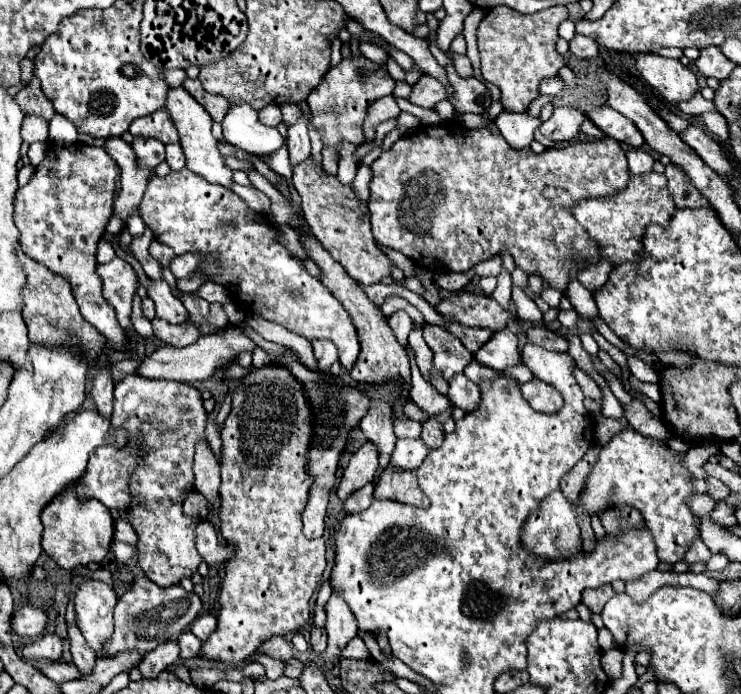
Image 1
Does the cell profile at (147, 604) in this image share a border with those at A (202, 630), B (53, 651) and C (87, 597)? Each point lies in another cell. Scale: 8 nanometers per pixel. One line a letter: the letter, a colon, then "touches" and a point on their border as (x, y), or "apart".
A: touches (194, 619)
B: apart
C: touches (113, 623)

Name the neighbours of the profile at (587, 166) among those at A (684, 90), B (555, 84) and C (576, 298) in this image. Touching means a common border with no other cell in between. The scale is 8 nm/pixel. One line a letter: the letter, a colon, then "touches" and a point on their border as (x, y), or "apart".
A: apart
B: apart
C: touches (570, 278)

